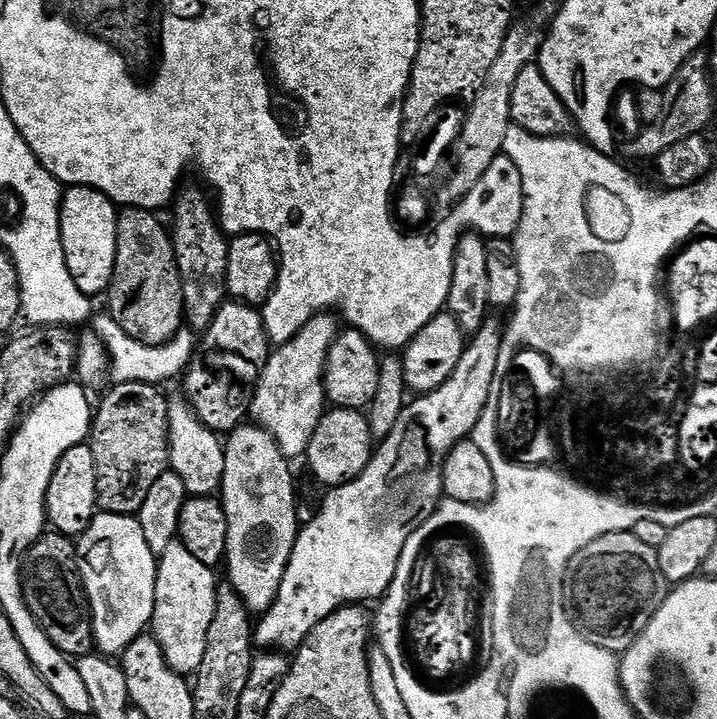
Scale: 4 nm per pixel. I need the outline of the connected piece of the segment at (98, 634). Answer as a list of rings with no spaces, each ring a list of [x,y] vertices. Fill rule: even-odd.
[[[100,512],[76,544],[80,576],[92,607],[96,648],[109,658],[119,657],[151,625],[156,605],[158,558],[146,546],[146,534],[136,516]]]

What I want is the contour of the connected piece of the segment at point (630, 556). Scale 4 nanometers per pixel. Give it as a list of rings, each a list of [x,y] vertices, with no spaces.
[[[631,532],[606,534],[578,550],[564,571],[564,603],[572,625],[594,646],[613,654],[627,652],[650,626],[670,585],[658,566],[658,551]]]

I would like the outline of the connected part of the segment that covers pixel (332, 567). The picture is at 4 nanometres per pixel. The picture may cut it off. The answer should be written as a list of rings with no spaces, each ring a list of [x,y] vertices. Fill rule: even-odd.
[[[489,318],[484,321],[484,325],[476,332],[476,335],[467,341],[464,353],[454,370],[454,374],[450,374],[450,378],[446,378],[446,382],[442,386],[438,386],[438,390],[417,395],[415,397],[416,401],[413,399],[411,402],[405,403],[402,414],[398,418],[398,423],[394,426],[394,430],[390,430],[390,434],[385,440],[379,441],[378,447],[372,453],[372,461],[366,466],[366,470],[362,470],[362,474],[358,474],[358,478],[346,482],[340,488],[333,488],[327,493],[328,497],[320,504],[320,513],[305,528],[303,525],[299,529],[296,541],[294,542],[294,550],[290,554],[290,562],[286,566],[286,574],[282,576],[282,586],[267,612],[259,617],[260,624],[258,620],[258,623],[255,625],[254,640],[261,649],[288,650],[284,648],[289,648],[289,650],[295,650],[304,643],[304,640],[310,634],[310,630],[314,630],[314,626],[318,626],[318,622],[322,622],[330,614],[338,611],[339,608],[360,606],[365,603],[363,600],[373,600],[373,602],[376,602],[387,592],[390,582],[394,582],[394,574],[398,570],[398,562],[402,558],[402,550],[406,546],[410,534],[420,532],[424,524],[436,513],[436,508],[442,502],[442,497],[444,496],[445,458],[448,456],[453,445],[457,444],[460,440],[469,439],[481,427],[483,408],[486,406],[490,396],[491,383],[494,381],[495,370],[498,367],[498,356],[501,347],[502,324],[500,328],[500,324],[495,318]]]

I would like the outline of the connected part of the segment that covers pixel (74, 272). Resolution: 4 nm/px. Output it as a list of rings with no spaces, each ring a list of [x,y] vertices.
[[[69,187],[60,201],[60,237],[66,266],[78,290],[89,298],[103,297],[112,287],[112,275],[116,273],[117,215],[117,205],[96,188]]]

